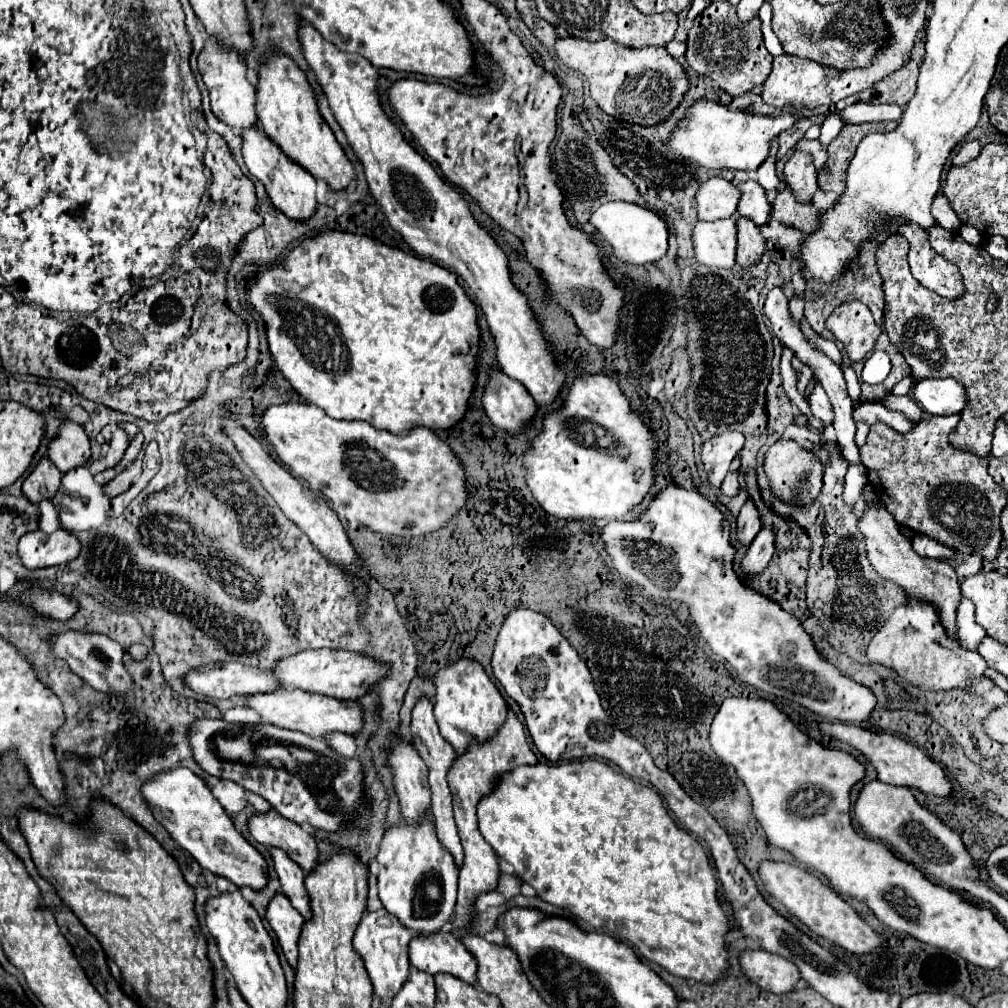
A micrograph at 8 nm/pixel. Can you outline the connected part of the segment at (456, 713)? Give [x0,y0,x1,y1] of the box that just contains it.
[435,658,507,754]

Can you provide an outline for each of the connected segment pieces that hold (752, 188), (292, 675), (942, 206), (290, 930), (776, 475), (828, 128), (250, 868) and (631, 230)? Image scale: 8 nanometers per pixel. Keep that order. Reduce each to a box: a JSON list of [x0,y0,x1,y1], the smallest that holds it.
[[737,180,771,226],[273,650,387,700],[931,196,961,232],[265,892,305,968],[763,440,823,504],[819,116,843,148],[141,768,269,890],[589,202,669,266]]

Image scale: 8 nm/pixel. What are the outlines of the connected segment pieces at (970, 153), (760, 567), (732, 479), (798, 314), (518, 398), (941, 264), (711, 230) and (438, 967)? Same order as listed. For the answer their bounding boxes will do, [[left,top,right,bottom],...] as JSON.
[[951,140,981,166],[741,528,775,574],[721,474,739,498],[789,295,804,322],[483,366,535,434],[897,224,963,298],[691,218,735,268],[409,930,477,984]]

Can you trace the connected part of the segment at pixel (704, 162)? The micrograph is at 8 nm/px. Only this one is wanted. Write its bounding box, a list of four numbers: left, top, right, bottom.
[665,98,801,170]

